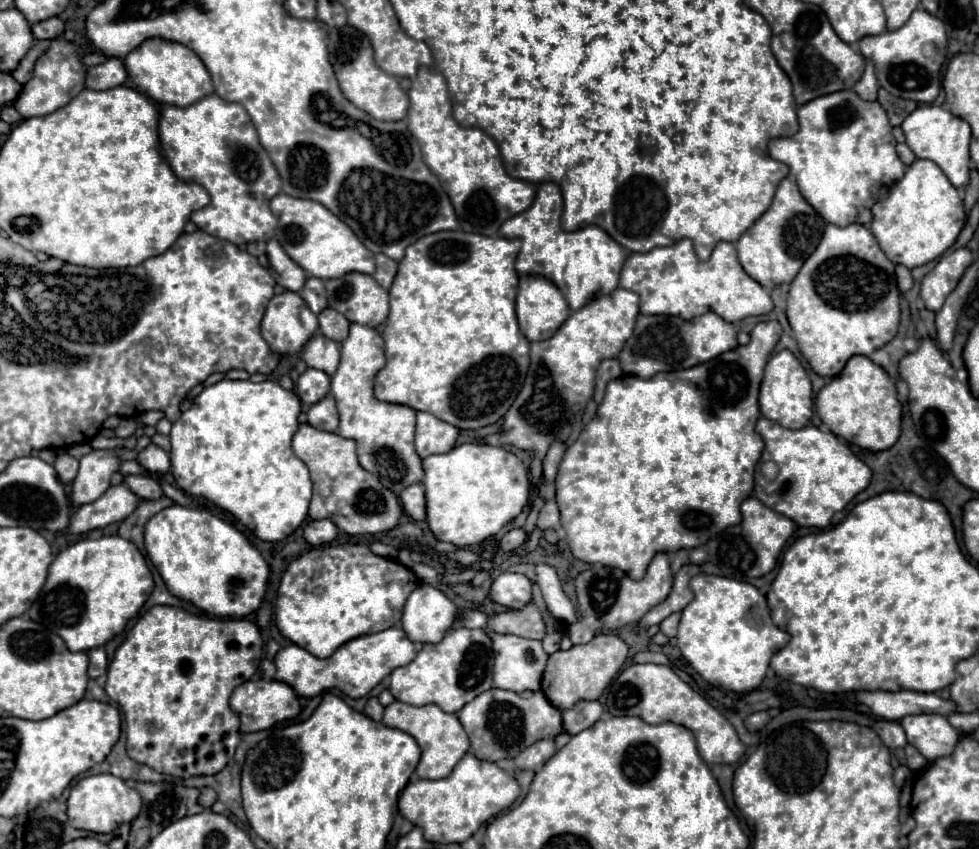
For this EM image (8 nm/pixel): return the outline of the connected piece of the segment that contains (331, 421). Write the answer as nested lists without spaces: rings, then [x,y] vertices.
[[[324,396],[320,402],[312,404],[306,416],[308,416],[308,424],[320,430],[336,432],[338,428],[338,410],[336,410],[336,402],[332,396]]]

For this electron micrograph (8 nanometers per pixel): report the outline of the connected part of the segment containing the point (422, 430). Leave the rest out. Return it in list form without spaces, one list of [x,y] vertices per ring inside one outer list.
[[[428,412],[416,414],[416,452],[420,458],[432,456],[432,454],[444,454],[454,448],[454,442],[458,438],[456,426],[438,420],[436,416]]]

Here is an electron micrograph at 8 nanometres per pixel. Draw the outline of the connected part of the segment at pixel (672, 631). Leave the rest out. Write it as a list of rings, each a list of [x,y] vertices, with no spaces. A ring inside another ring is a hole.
[[[674,612],[670,614],[664,622],[660,622],[660,632],[666,634],[666,636],[676,636],[676,628],[678,628],[678,622],[680,622],[680,612]]]

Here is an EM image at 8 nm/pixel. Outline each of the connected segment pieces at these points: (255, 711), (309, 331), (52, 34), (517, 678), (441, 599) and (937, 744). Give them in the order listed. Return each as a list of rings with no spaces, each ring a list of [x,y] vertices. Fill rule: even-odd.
[[[248,680],[240,684],[230,696],[230,708],[240,716],[240,732],[260,732],[278,722],[292,720],[300,714],[300,704],[294,690],[290,686],[284,686],[284,682],[276,680]]]
[[[286,290],[268,302],[260,328],[274,352],[294,354],[318,330],[318,318],[296,292]]]
[[[48,18],[32,24],[32,34],[36,32],[36,40],[52,40],[58,38],[64,30],[64,22],[60,18]]]
[[[488,630],[488,634],[492,634],[492,642],[496,642],[496,660],[494,660],[494,686],[502,688],[502,690],[512,690],[512,692],[524,692],[524,690],[540,690],[540,680],[542,680],[542,672],[548,660],[548,654],[542,648],[542,642],[538,640],[528,640],[528,638],[520,638],[520,636],[510,636],[510,634],[494,634]]]
[[[420,584],[406,600],[402,630],[412,642],[440,642],[456,618],[456,604],[438,588]]]
[[[916,714],[900,720],[908,742],[920,750],[926,760],[938,760],[952,754],[960,734],[940,714]]]

